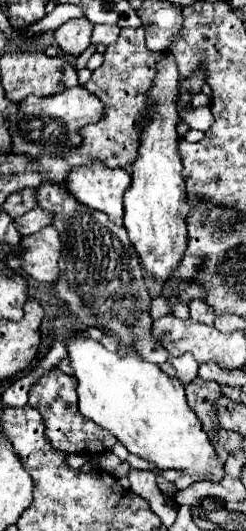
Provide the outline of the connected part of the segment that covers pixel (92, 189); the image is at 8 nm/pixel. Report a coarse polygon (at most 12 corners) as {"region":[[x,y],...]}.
{"region":[[99,159],[73,167],[67,191],[123,223],[125,169]]}

